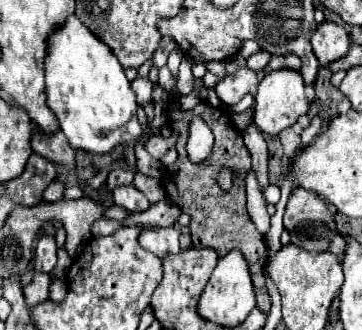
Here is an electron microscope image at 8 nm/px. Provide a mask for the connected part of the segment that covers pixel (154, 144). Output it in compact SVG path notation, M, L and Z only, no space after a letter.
M173 131L173 137L171 137L171 139L165 139L165 137L161 137L161 135L153 135L153 137L149 137L149 141L145 143L145 151L147 151L153 159L161 161L163 155L167 153L167 149L175 145L175 141L177 141L177 133L175 133L175 131Z

